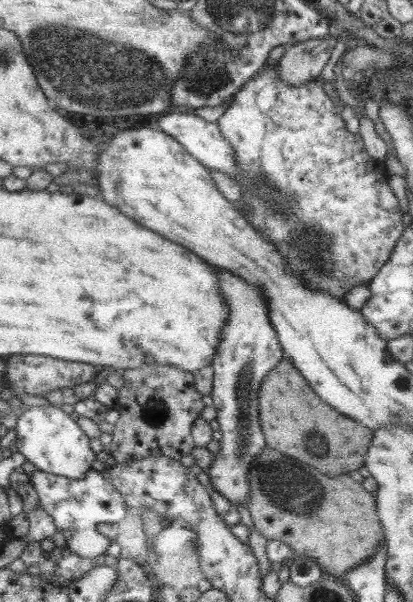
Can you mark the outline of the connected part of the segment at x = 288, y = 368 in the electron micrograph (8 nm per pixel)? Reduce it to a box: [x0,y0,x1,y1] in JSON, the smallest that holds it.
[260,356,372,476]

